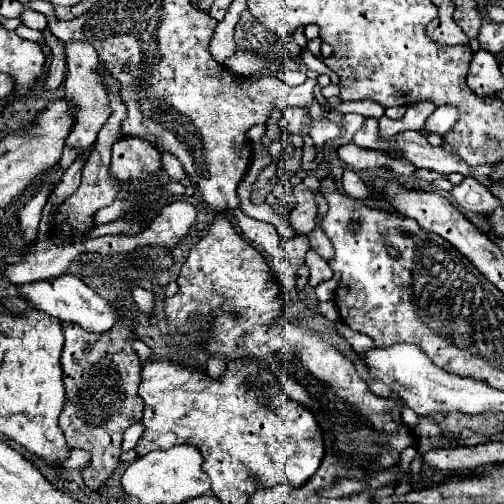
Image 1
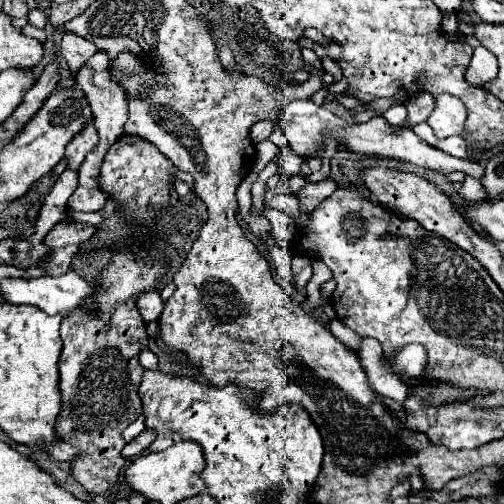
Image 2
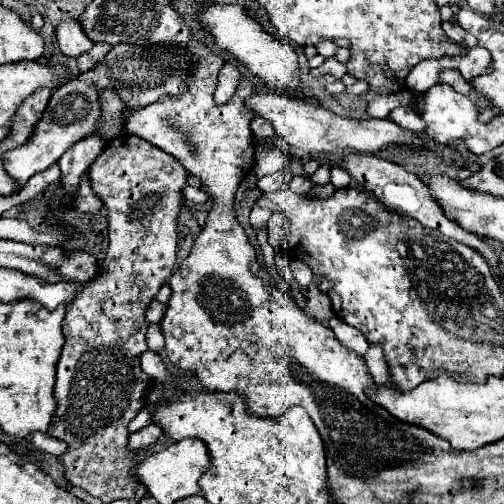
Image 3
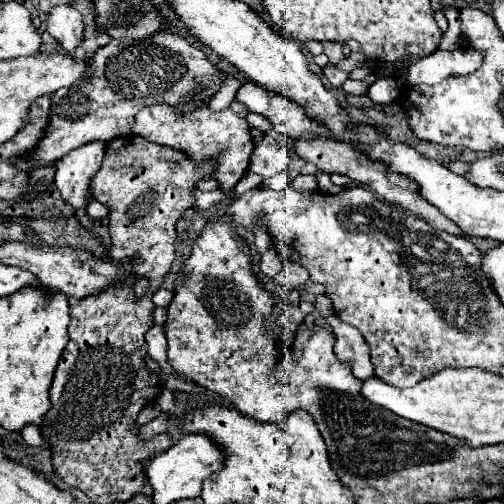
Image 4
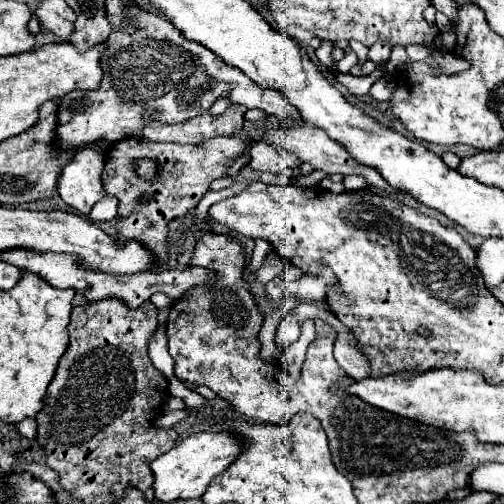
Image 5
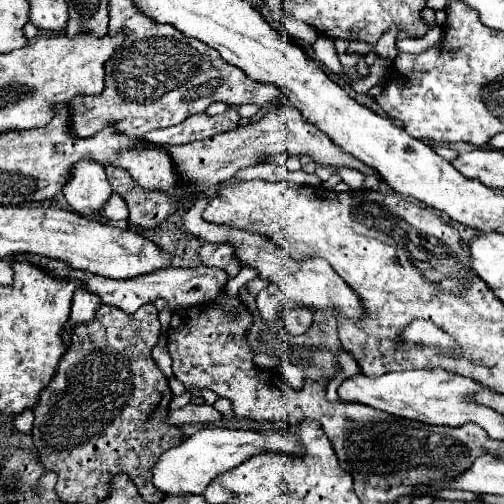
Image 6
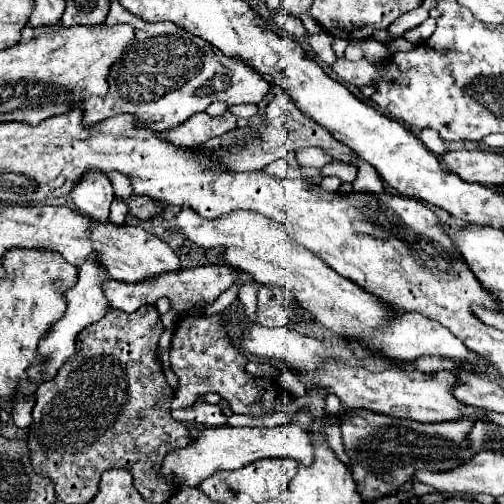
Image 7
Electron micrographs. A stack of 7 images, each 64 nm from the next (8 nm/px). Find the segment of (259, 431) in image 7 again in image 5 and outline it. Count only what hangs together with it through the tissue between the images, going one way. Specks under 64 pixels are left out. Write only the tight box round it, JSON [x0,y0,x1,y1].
[150,432,242,502]

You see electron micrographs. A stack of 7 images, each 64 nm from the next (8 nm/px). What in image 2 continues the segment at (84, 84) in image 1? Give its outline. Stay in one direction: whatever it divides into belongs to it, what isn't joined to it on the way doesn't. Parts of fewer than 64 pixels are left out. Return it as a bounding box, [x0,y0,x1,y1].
[62,34,98,170]

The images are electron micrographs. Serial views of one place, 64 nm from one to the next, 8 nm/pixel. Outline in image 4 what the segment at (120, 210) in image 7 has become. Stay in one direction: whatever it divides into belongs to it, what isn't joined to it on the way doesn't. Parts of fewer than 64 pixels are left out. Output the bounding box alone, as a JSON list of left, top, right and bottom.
[86,198,108,218]

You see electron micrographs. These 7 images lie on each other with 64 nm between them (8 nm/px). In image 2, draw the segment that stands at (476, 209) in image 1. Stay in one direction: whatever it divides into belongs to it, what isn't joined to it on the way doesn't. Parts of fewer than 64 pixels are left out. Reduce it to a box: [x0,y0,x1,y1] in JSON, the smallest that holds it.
[458,176,490,204]

